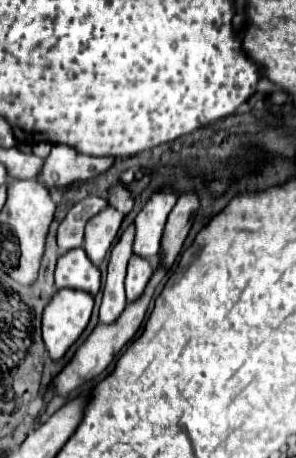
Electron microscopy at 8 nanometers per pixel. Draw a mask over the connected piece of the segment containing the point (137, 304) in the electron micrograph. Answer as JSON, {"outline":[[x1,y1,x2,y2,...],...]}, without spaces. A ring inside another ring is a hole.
{"outline":[[160,262,158,268,156,268,154,274,152,274,152,280,148,282,146,290,142,292,144,296,140,296,140,300,128,302,126,308,124,308,124,312,122,312,120,318,116,320,116,324,114,324,114,322,112,322,112,324,98,324,98,326,94,328,94,332,92,332,92,334,86,338,86,342,78,348,78,352,74,354,74,358,70,360,70,364,54,378,56,394,68,396,72,390,76,390,78,386,82,386,82,384,88,382,88,380,94,380,98,374,102,374,102,372,106,370,106,366,114,360,114,356,122,350,122,346,126,346,126,344,134,338,134,334,138,332,138,328,140,328,140,324,142,324,144,316,146,316,146,310,148,310,150,298,152,298,152,294,154,294,154,288,162,282,162,278,166,276,166,272,168,272,168,270,164,270,164,266,162,266,162,262]]}

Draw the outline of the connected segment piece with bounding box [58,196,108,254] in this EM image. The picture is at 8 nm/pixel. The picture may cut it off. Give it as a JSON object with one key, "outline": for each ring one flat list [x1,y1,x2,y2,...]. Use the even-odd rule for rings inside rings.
{"outline":[[88,196,84,200,80,200,76,206,70,208,70,212,66,214,66,218,62,220,62,224,58,228,58,248,60,248,60,254,64,250,80,248,84,244,84,226,86,226,86,222,92,216,96,216,106,206,108,206,108,202,104,198]]}

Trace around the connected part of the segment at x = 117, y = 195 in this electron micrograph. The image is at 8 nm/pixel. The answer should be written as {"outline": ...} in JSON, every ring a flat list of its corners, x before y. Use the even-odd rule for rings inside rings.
{"outline":[[114,186,110,188,110,196,108,196,108,202,112,206,116,206,122,214,128,214,132,210,132,204,134,204,134,198,130,196,130,192,122,186]]}

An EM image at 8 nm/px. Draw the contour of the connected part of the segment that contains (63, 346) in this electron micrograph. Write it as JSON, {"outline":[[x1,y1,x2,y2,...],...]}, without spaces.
{"outline":[[72,288,56,290,56,294,48,302,48,306,44,308,44,318,42,318,42,336,44,336,44,344,50,352,50,358,60,360,66,354,66,350,78,340,78,336,82,334,82,330,86,328,86,324,90,320,92,306,94,306,94,300,88,292,76,292]]}

